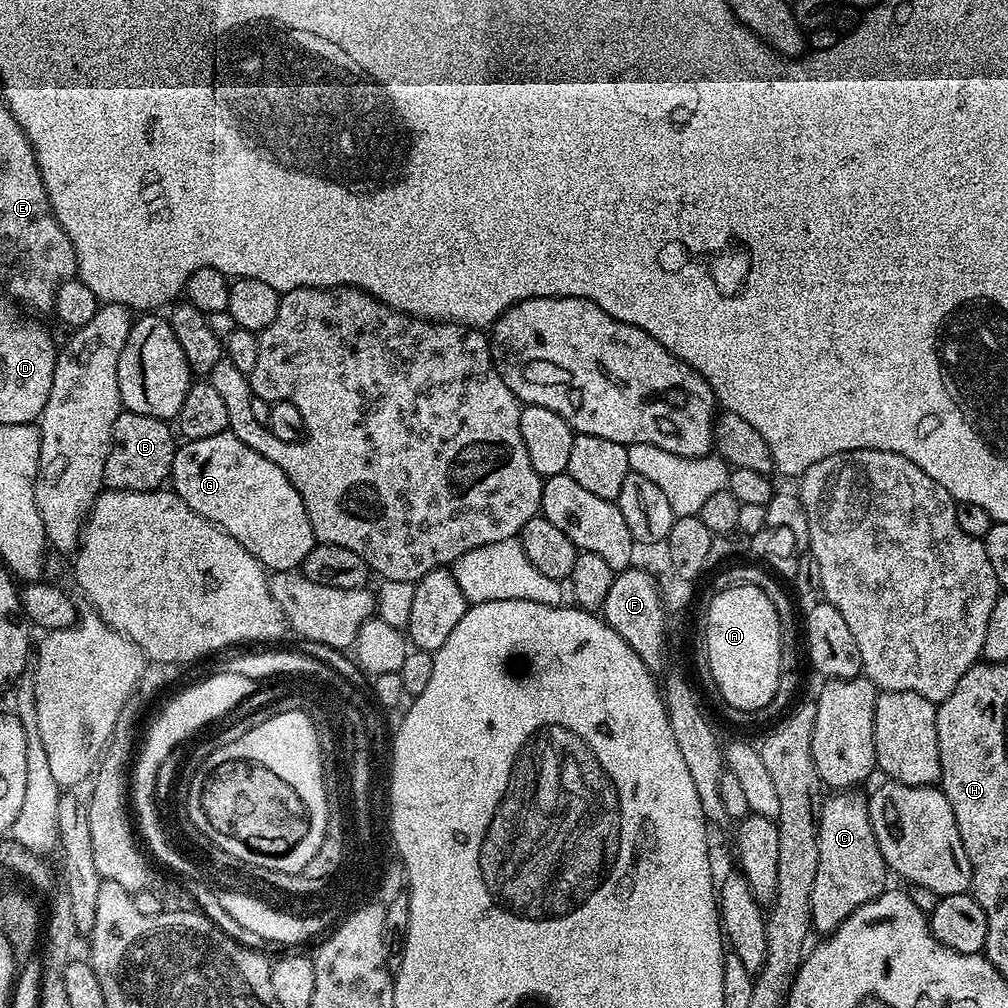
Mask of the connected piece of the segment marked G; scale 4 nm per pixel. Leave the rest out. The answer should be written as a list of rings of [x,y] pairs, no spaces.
[[[227,431],[214,434],[214,438],[198,438],[181,443],[174,454],[170,488],[202,518],[217,524],[223,532],[246,546],[246,550],[250,550],[250,554],[254,554],[254,558],[263,564],[269,573],[299,569],[318,543],[316,535],[312,533],[306,506],[302,506],[302,498],[298,490],[294,490],[290,478],[286,478],[286,474],[282,474],[282,470],[274,466],[274,462],[270,462],[267,454],[250,450],[245,440],[233,432]]]

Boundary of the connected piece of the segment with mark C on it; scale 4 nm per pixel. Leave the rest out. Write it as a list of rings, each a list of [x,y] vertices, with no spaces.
[[[840,790],[821,803],[818,813],[820,833],[818,834],[818,874],[814,878],[812,891],[812,928],[820,934],[833,932],[842,921],[850,918],[858,906],[878,898],[886,891],[884,884],[890,877],[890,869],[882,858],[882,850],[874,838],[874,826],[868,813],[868,796],[860,790]]]

